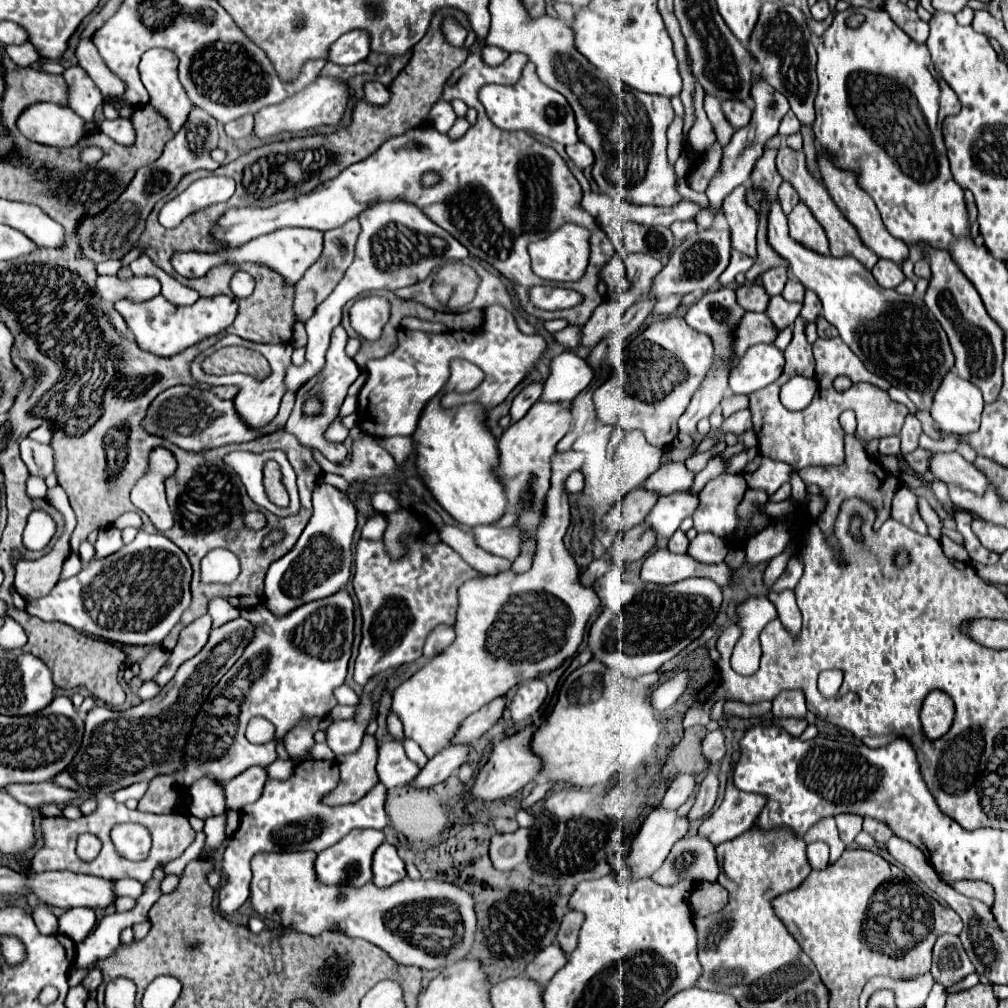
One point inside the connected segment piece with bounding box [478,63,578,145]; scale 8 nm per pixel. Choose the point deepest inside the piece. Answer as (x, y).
(529, 105)

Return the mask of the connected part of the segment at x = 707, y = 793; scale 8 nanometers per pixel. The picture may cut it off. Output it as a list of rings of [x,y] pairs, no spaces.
[[[714,773],[706,775],[706,779],[702,781],[702,785],[700,785],[700,789],[698,789],[696,803],[694,803],[694,807],[690,809],[690,813],[688,813],[690,821],[700,819],[700,817],[704,817],[704,815],[708,815],[708,813],[712,811],[716,799],[718,799],[718,787],[720,787],[718,777],[716,777]]]

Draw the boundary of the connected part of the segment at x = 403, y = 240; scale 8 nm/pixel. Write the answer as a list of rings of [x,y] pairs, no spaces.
[[[378,201],[370,205],[360,215],[362,233],[356,243],[354,263],[348,267],[344,279],[336,285],[330,297],[316,309],[314,317],[306,321],[308,345],[306,345],[306,363],[290,365],[286,373],[286,389],[296,393],[306,385],[320,369],[324,369],[324,353],[330,345],[330,333],[342,321],[342,309],[348,301],[372,293],[372,291],[396,291],[400,287],[410,287],[424,281],[436,267],[442,267],[448,261],[462,261],[468,257],[468,249],[460,245],[448,231],[430,221],[416,205],[406,201]]]

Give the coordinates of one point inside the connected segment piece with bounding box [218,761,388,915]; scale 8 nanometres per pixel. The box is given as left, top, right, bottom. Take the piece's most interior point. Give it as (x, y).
(289, 816)

